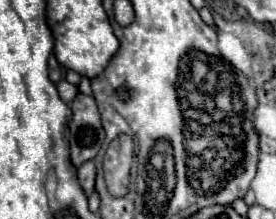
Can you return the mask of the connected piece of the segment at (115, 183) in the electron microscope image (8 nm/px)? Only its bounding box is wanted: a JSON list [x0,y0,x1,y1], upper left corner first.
[103,133,133,197]

